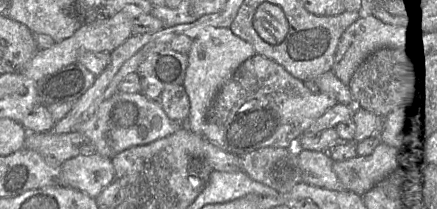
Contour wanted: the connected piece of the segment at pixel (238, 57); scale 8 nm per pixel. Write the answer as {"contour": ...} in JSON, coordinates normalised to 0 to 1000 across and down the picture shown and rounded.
{"contour":[[[476,129],[442,187],[428,254],[430,321],[416,407],[435,478],[435,536],[426,574],[426,603],[435,627],[462,641],[471,541],[497,440],[538,335],[584,258],[579,220],[524,134]]]}

